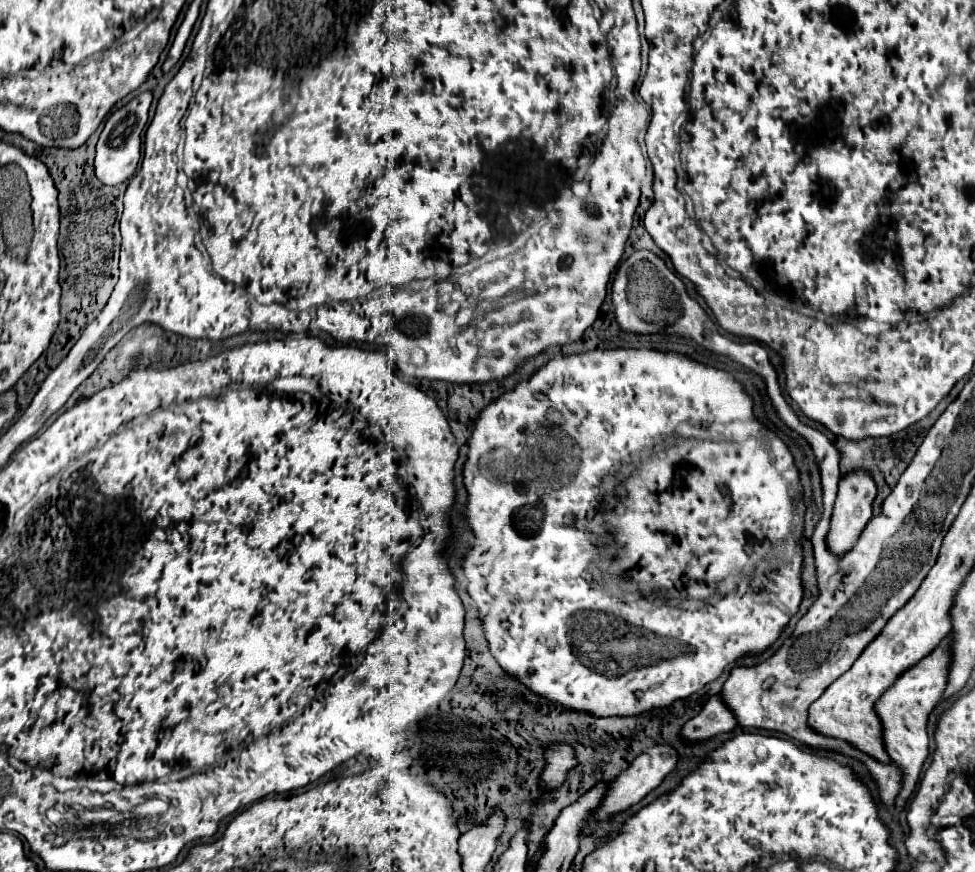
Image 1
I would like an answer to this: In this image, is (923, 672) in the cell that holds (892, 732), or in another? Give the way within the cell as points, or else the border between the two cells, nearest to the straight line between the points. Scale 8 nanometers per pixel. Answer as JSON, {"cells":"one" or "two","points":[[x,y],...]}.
{"cells":"one","points":[[896,718],[906,708],[901,690],[917,682]]}

